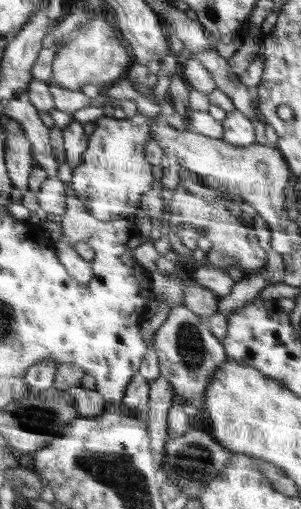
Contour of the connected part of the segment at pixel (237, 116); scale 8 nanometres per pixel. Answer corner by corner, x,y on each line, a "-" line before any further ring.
237,109
230,111
222,120
222,136
219,140
230,143
231,146
245,148
254,145
257,138
257,131
253,128
251,120

